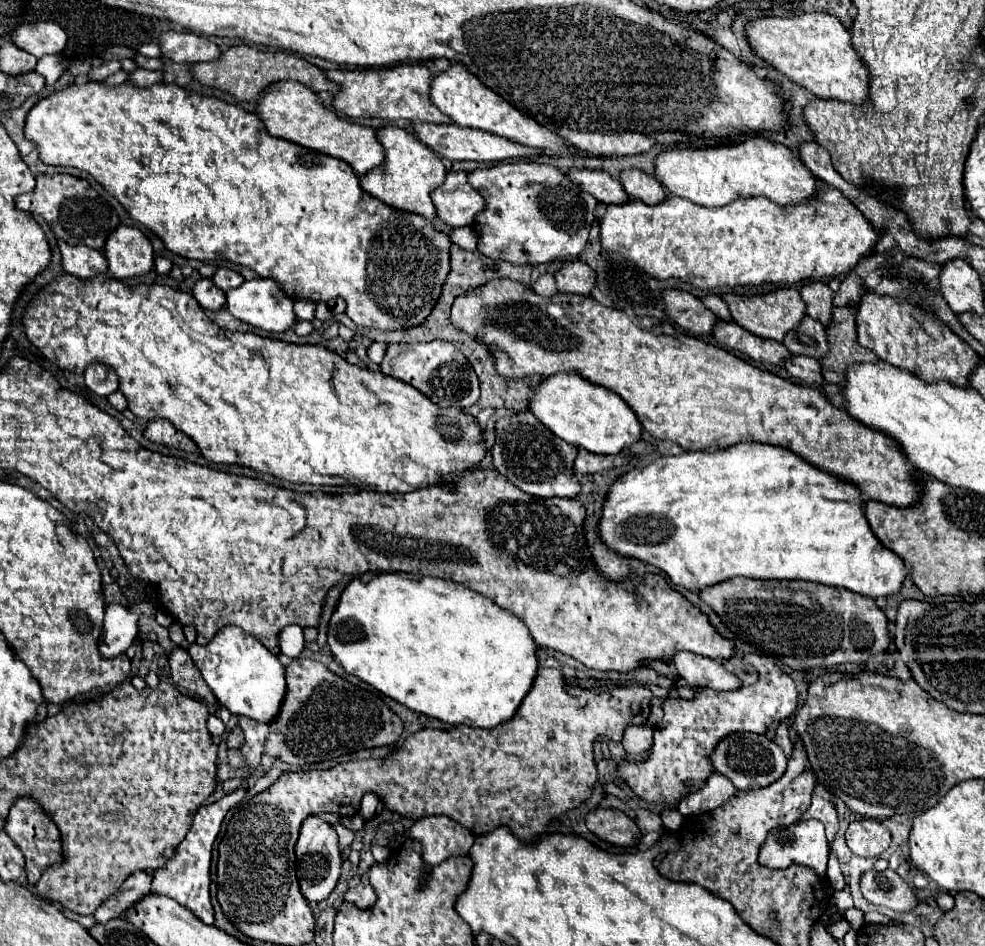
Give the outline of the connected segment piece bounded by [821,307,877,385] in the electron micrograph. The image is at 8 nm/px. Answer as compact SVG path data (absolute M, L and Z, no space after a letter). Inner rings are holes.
M835 307L831 323L825 327L829 353L821 359L821 373L825 381L835 385L843 383L847 365L861 361L877 361L875 355L861 347L855 331L855 309L853 307Z

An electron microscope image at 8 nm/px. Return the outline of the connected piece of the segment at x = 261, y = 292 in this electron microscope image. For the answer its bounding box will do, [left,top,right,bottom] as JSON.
[225,277,297,333]

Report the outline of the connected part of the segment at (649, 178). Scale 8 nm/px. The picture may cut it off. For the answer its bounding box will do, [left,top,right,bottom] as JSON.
[621,169,667,205]

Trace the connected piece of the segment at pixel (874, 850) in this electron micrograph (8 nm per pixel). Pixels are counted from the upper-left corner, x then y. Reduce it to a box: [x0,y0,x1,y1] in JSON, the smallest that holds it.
[847,819,891,857]

